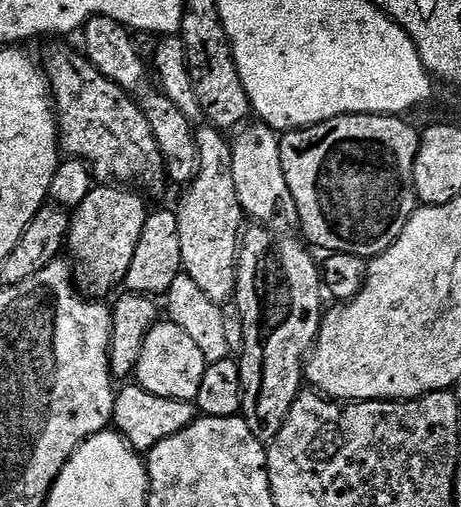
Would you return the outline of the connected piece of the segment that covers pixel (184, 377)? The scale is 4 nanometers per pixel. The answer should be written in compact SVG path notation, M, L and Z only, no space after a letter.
M165 319L154 325L147 335L143 355L137 364L135 381L142 389L151 391L151 395L196 402L199 387L205 378L206 364L203 351L199 351L199 346L191 340L191 335L187 335L187 331L183 331L183 327L179 327L172 319Z

